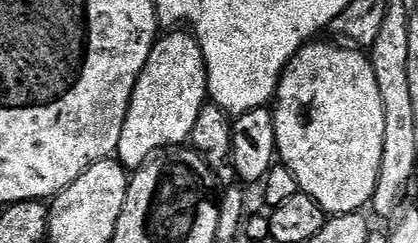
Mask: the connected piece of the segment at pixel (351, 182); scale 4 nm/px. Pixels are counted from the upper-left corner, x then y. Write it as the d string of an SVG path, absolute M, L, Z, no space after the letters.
M311 41L295 53L290 59L290 64L282 73L282 80L278 82L278 94L272 100L272 110L274 112L274 128L276 129L276 145L278 146L277 158L281 166L287 167L296 177L298 190L302 191L320 209L324 209L327 216L352 215L363 210L362 206L369 204L374 197L374 190L380 177L380 165L384 157L384 101L380 101L380 88L376 86L376 73L372 73L372 65L369 58L361 50L349 45L339 45L337 42L318 43Z

